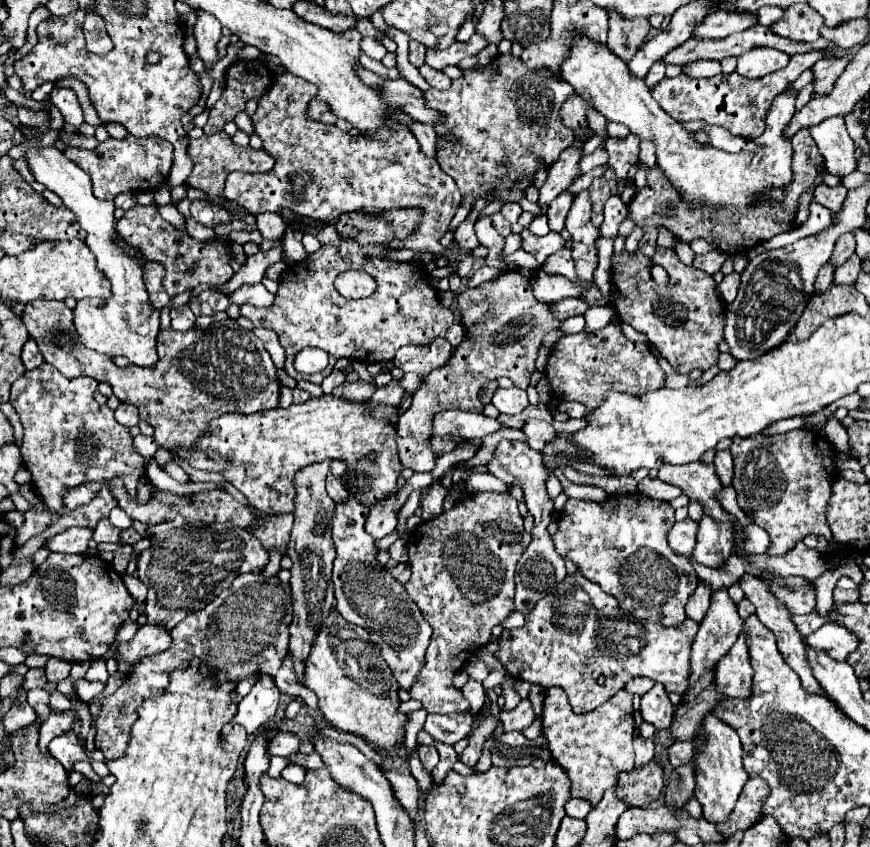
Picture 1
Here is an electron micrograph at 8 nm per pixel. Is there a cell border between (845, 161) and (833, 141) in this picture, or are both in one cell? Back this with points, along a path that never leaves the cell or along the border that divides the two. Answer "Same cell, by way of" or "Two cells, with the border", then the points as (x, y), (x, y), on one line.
Same cell, by way of (838, 151)

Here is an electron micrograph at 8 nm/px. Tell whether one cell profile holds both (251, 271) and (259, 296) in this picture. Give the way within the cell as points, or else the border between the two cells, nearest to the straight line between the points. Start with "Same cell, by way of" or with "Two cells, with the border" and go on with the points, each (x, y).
Two cells, with the border (228, 296), (231, 293), (234, 293), (237, 289), (239, 289), (239, 287), (242, 287), (243, 285), (262, 283)

